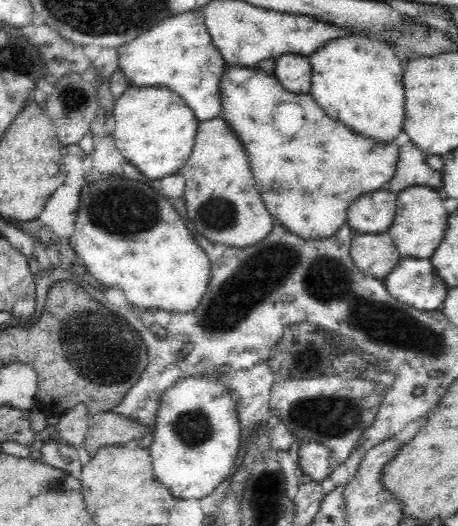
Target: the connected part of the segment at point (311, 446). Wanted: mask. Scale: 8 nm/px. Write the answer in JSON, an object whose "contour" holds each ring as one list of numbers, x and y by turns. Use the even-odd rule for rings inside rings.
{"contour":[[317,441,308,442,304,447,298,449,298,464,302,470,301,474,311,476,312,481,322,481,328,477,330,472,330,449]]}

